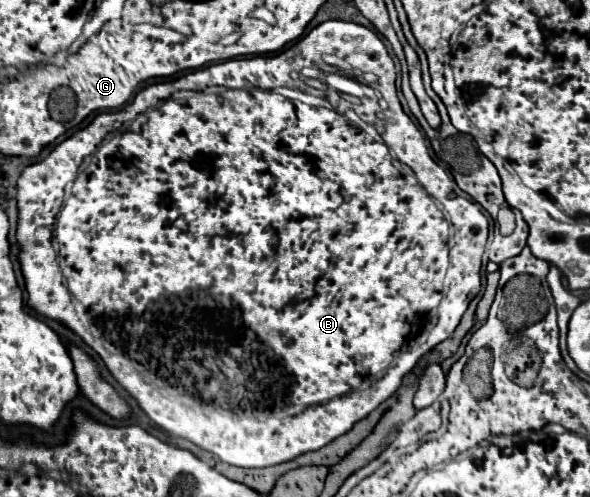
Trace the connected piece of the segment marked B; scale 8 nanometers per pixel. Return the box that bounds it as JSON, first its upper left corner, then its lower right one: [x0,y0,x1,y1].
[16,21,490,467]

